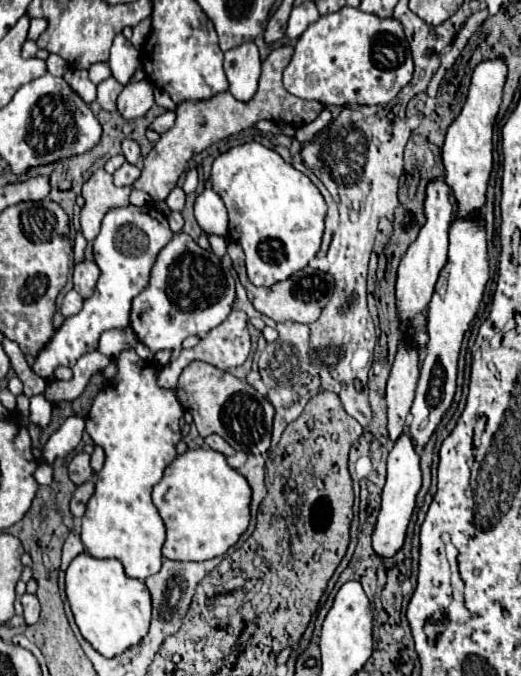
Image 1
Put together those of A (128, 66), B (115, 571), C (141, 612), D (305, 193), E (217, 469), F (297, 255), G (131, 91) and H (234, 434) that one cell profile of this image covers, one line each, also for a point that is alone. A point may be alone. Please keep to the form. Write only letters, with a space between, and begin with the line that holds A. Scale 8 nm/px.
A
B C
D F
E
G
H

